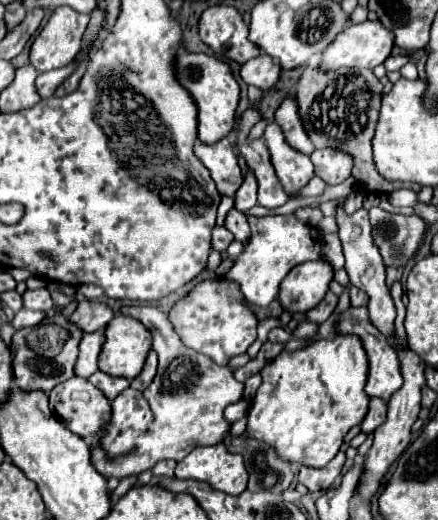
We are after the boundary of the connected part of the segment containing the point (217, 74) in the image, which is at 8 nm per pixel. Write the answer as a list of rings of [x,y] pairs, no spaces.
[[[180,54],[176,62],[178,80],[194,96],[198,106],[198,140],[202,144],[216,144],[232,134],[236,126],[236,108],[240,100],[240,86],[234,80],[230,66],[214,56],[206,54]]]

